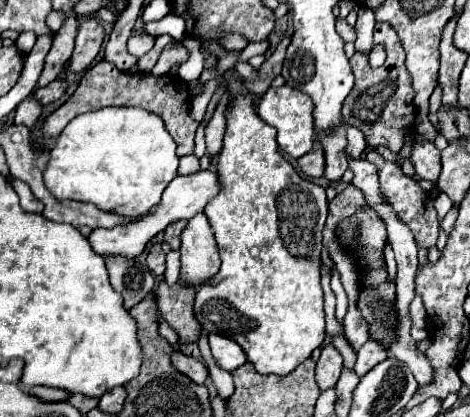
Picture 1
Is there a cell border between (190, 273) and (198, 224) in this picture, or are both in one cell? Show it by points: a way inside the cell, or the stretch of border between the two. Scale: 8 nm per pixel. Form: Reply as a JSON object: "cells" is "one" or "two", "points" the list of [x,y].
{"cells":"one","points":[[192,271]]}

